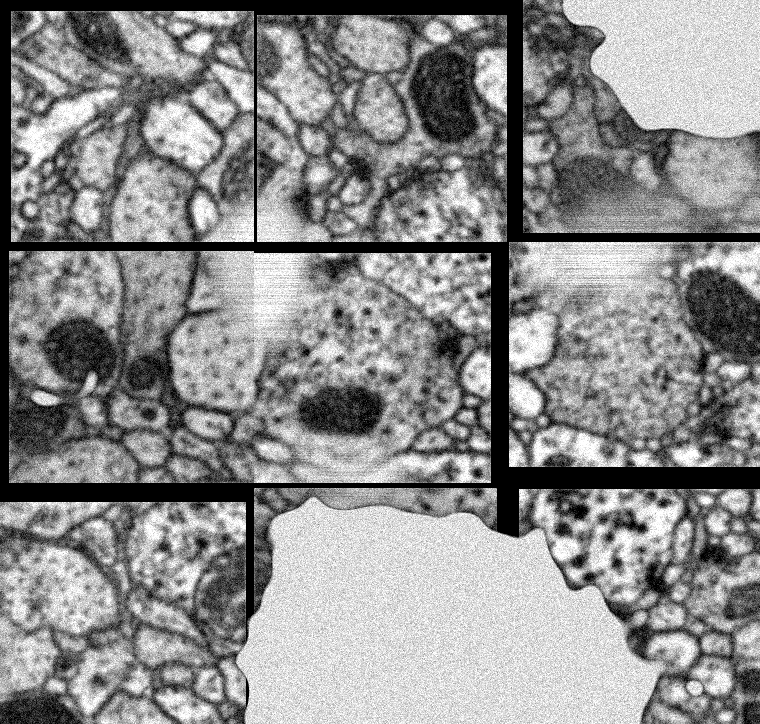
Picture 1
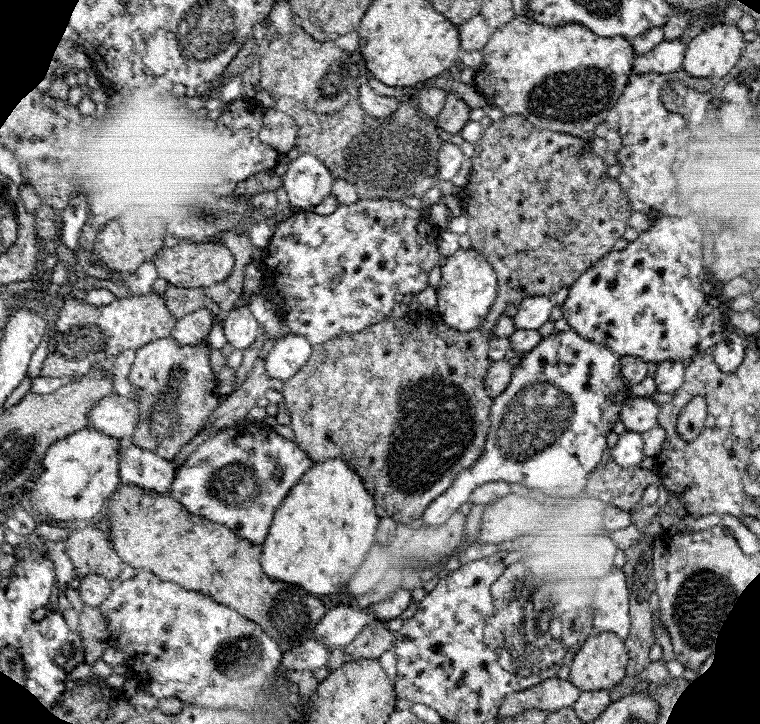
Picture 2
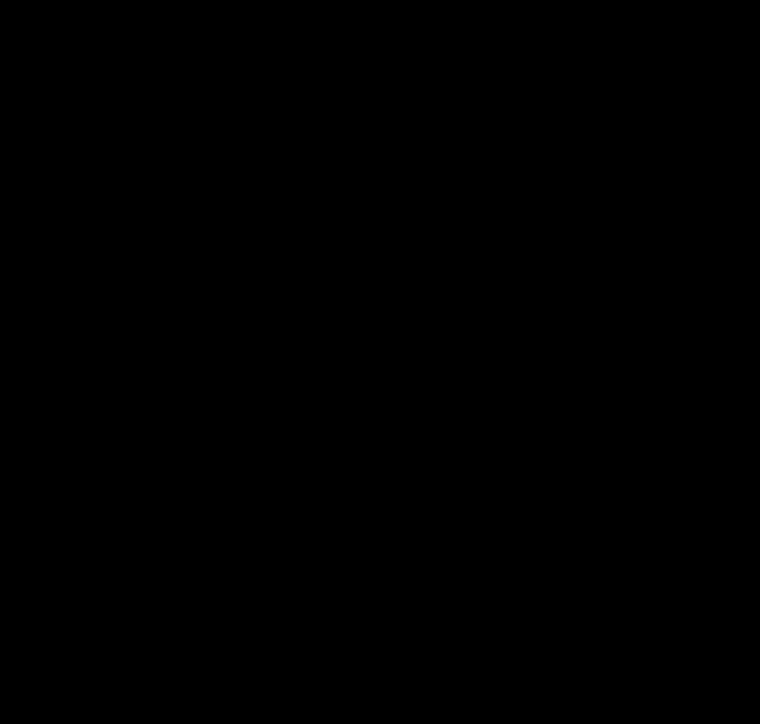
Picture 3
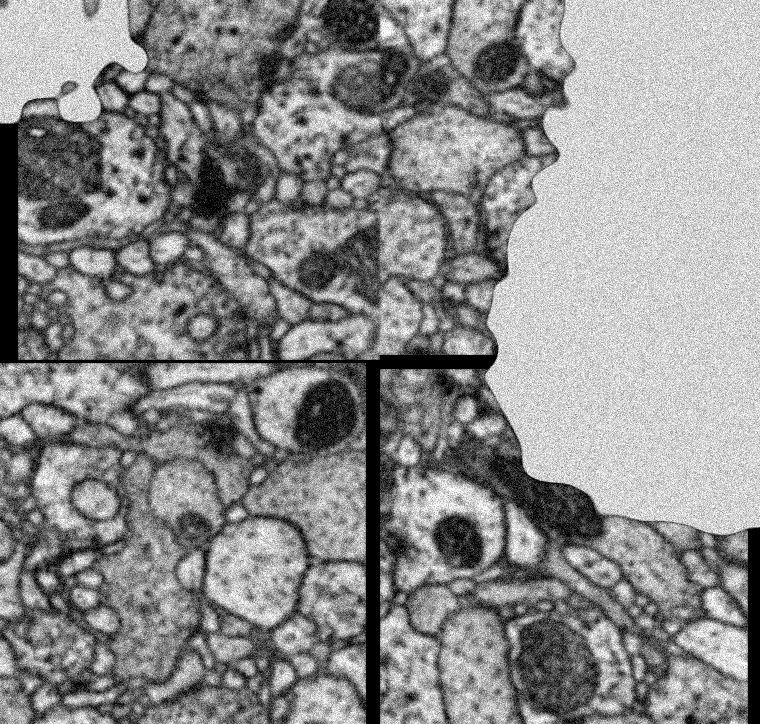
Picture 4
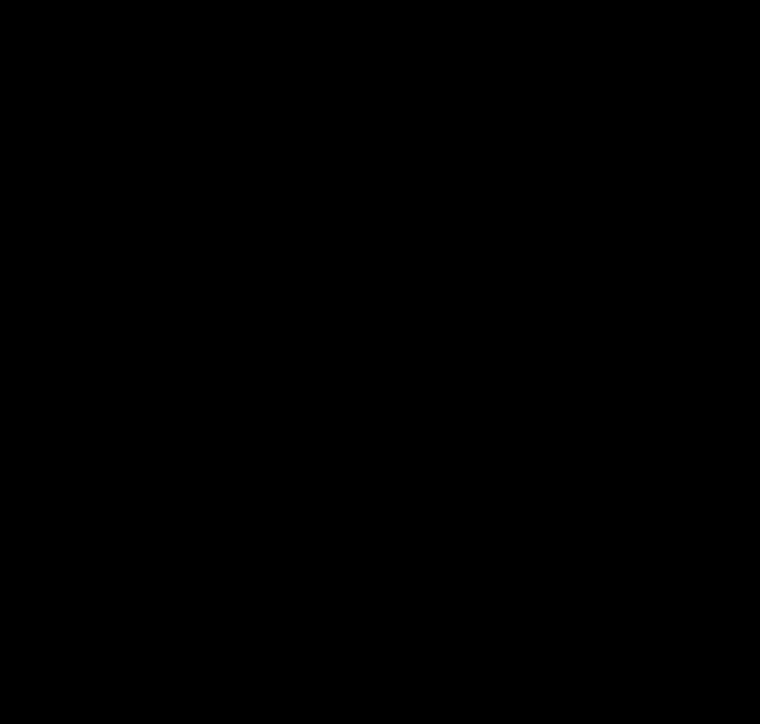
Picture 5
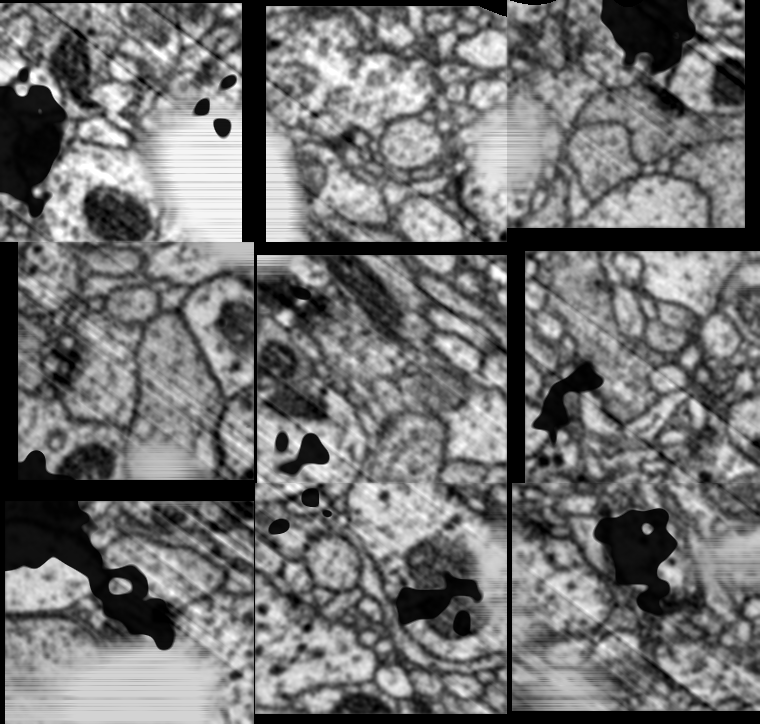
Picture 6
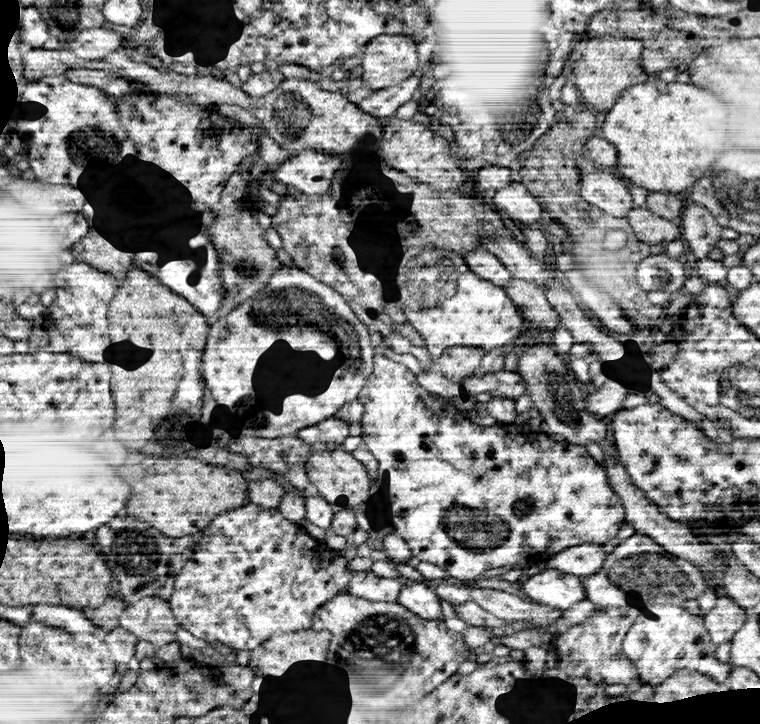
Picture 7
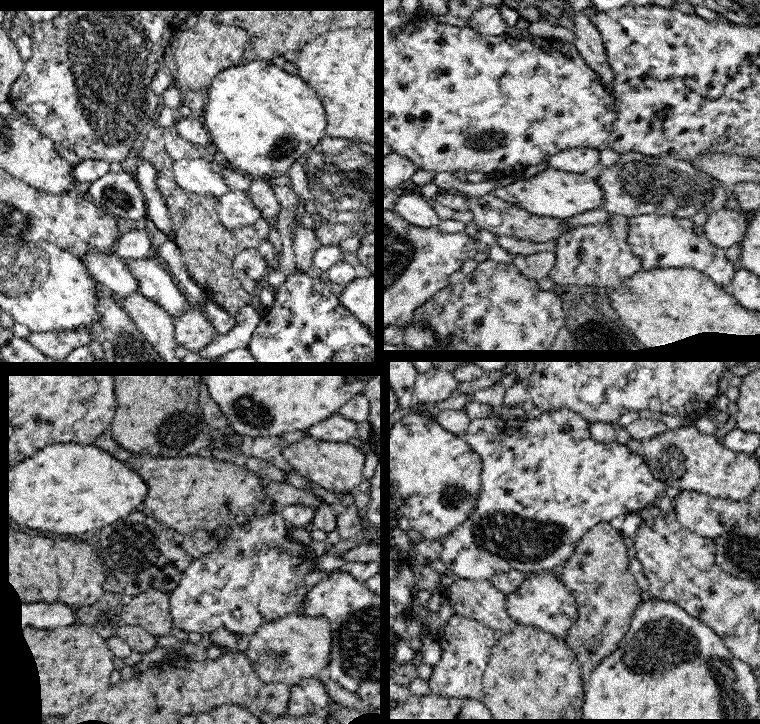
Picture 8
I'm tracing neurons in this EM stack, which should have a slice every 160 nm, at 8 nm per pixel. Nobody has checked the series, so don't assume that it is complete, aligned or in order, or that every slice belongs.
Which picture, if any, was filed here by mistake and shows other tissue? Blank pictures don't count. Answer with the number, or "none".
none

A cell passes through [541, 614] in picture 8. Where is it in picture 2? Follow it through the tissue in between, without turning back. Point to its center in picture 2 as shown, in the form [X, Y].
[236, 488]

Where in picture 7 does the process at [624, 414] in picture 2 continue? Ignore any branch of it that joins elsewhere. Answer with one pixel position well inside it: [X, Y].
[638, 573]

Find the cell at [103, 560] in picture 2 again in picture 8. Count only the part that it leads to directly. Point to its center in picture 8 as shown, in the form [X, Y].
[475, 599]

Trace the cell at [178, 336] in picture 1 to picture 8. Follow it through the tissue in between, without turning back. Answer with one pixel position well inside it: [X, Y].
[670, 697]

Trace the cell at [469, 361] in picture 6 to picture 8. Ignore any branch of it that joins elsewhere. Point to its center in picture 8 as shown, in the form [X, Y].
[110, 273]

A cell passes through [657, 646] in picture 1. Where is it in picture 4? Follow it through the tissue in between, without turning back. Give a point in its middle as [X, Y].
[354, 334]

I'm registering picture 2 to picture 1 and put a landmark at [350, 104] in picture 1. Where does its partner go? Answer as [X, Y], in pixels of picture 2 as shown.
[162, 290]

